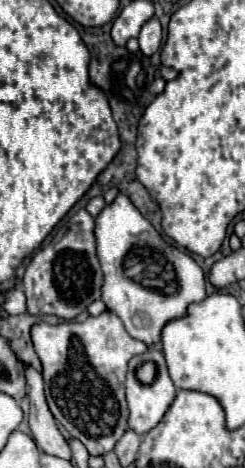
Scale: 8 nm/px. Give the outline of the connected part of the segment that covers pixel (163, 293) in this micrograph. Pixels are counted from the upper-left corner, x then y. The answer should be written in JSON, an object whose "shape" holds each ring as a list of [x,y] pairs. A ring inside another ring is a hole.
{"shape":[[[118,194],[118,198],[106,206],[100,216],[96,218],[96,246],[98,246],[98,260],[102,264],[104,272],[104,286],[102,286],[102,302],[110,312],[114,312],[126,326],[128,334],[144,344],[158,344],[162,340],[162,328],[188,314],[188,306],[198,304],[206,298],[206,280],[200,270],[200,266],[178,248],[170,246],[156,230],[154,226],[130,204],[130,200],[124,194]],[[134,248],[142,248],[142,256],[134,254]]]}

